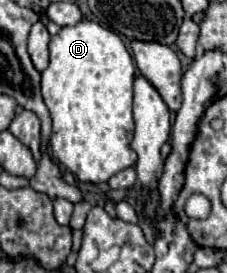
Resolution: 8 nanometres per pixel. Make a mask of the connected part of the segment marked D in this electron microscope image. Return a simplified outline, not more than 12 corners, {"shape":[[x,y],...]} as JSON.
{"shape":[[82,19],[52,37],[50,147],[80,181],[136,163],[124,41]]}

